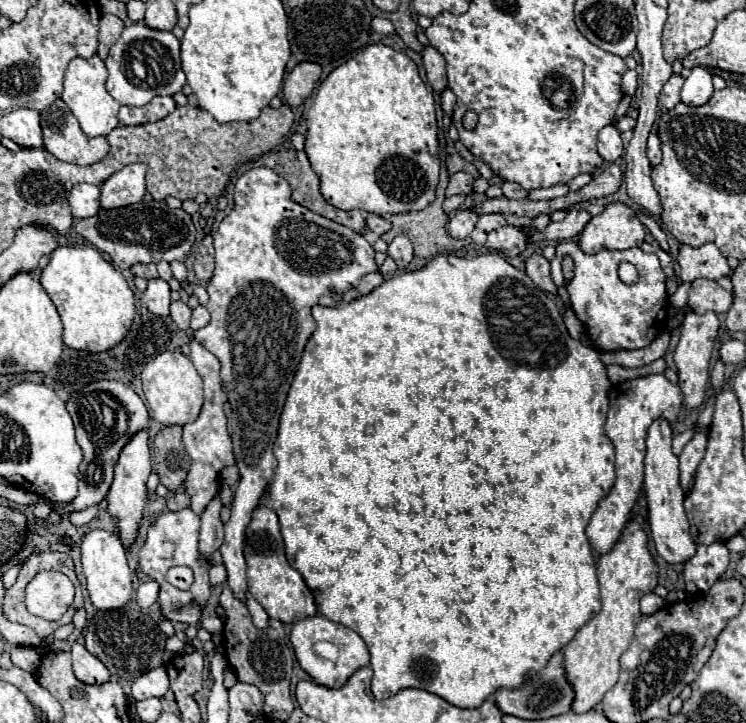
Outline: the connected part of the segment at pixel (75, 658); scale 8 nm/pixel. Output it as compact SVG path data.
M74 644L72 646L72 666L74 666L74 676L84 682L84 684L106 684L110 680L108 668L92 656L84 644Z

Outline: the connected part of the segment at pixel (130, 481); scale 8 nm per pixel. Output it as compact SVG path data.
M140 430L122 448L120 458L114 468L114 482L106 496L108 512L112 518L116 518L116 532L126 550L132 550L136 544L136 538L138 538L140 522L144 516L144 506L148 500L146 498L146 480L148 480L150 472L152 472L152 462L150 462L150 448L148 448L148 430Z

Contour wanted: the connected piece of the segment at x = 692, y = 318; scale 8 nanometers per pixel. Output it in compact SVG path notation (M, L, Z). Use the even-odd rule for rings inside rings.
M688 312L680 324L680 342L674 350L674 364L678 368L678 384L684 394L686 410L694 410L704 404L708 376L710 376L710 356L718 336L718 316L714 312L696 314Z

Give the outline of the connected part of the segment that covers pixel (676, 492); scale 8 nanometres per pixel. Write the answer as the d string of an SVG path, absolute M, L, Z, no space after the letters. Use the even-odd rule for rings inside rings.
M658 418L648 428L646 436L646 498L648 498L648 522L650 522L650 536L656 544L658 554L668 564L686 562L694 556L696 544L690 536L690 524L684 512L684 492L678 484L678 456L672 452L672 428L670 422L664 418Z

